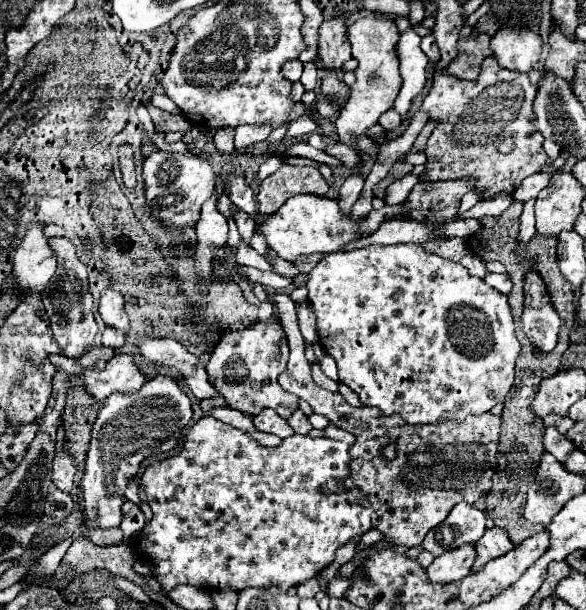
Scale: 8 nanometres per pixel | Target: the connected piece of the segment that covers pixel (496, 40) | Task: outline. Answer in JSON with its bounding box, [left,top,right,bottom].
[491,29,543,75]

